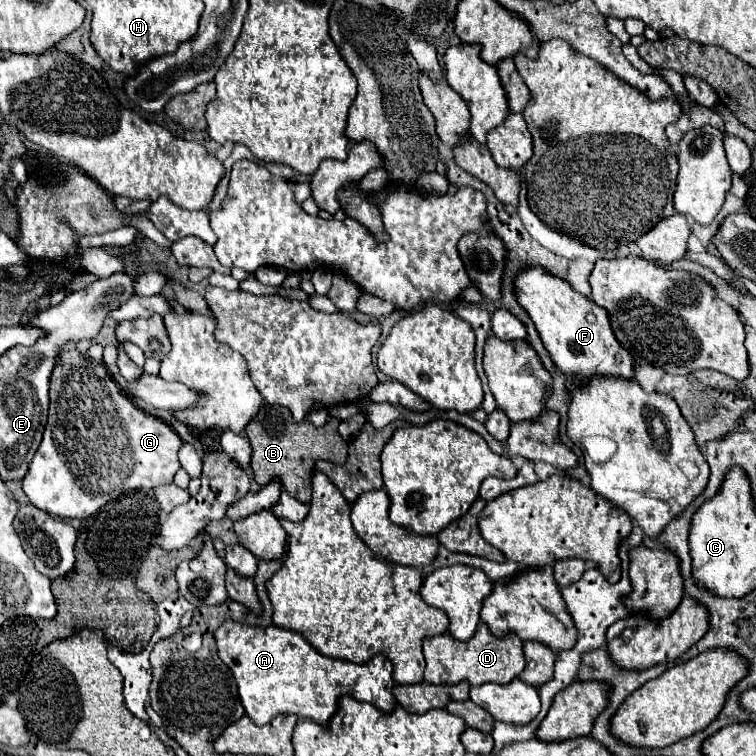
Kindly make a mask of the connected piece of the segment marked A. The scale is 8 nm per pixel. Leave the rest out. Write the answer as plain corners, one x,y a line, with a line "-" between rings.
225,621
213,637
217,641
219,659
231,669
239,699
247,717
255,725
265,725
277,713
293,713
301,719
313,719
323,725
335,713
337,699
343,695
371,703
387,713
395,709
393,665
383,655
375,655
361,665
331,659
317,653
317,649
313,649
313,645
299,633
277,625
253,627
239,621

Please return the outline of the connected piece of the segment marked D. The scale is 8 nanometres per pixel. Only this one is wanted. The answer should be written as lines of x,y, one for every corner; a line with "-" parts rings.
479,625
475,635
469,641
457,641
449,633
425,637
423,639
423,655
425,655
425,681
439,685
455,685
467,679
471,685
481,683
509,683
513,681
525,667
523,657
523,641
515,633
505,633
505,637
495,637
487,625

